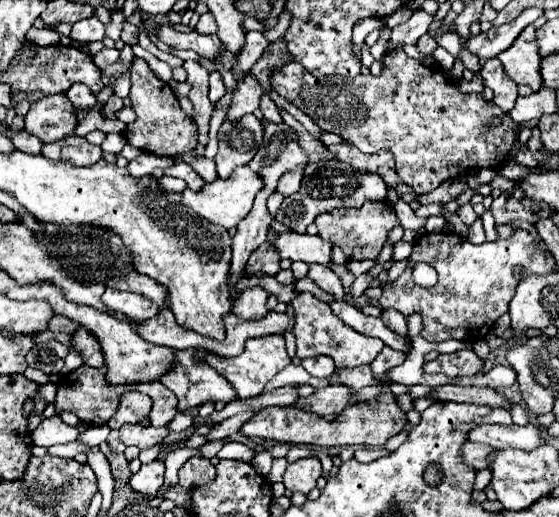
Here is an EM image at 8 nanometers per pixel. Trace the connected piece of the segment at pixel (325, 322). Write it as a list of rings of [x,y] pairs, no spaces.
[[[298,294],[292,300],[292,306],[296,312],[296,326],[294,326],[294,336],[296,336],[296,346],[298,346],[296,356],[302,360],[308,356],[326,354],[340,368],[356,368],[356,366],[374,362],[374,358],[384,348],[384,342],[380,338],[370,338],[352,330],[338,316],[334,316],[334,312],[330,310],[326,302],[314,298],[312,294]]]

